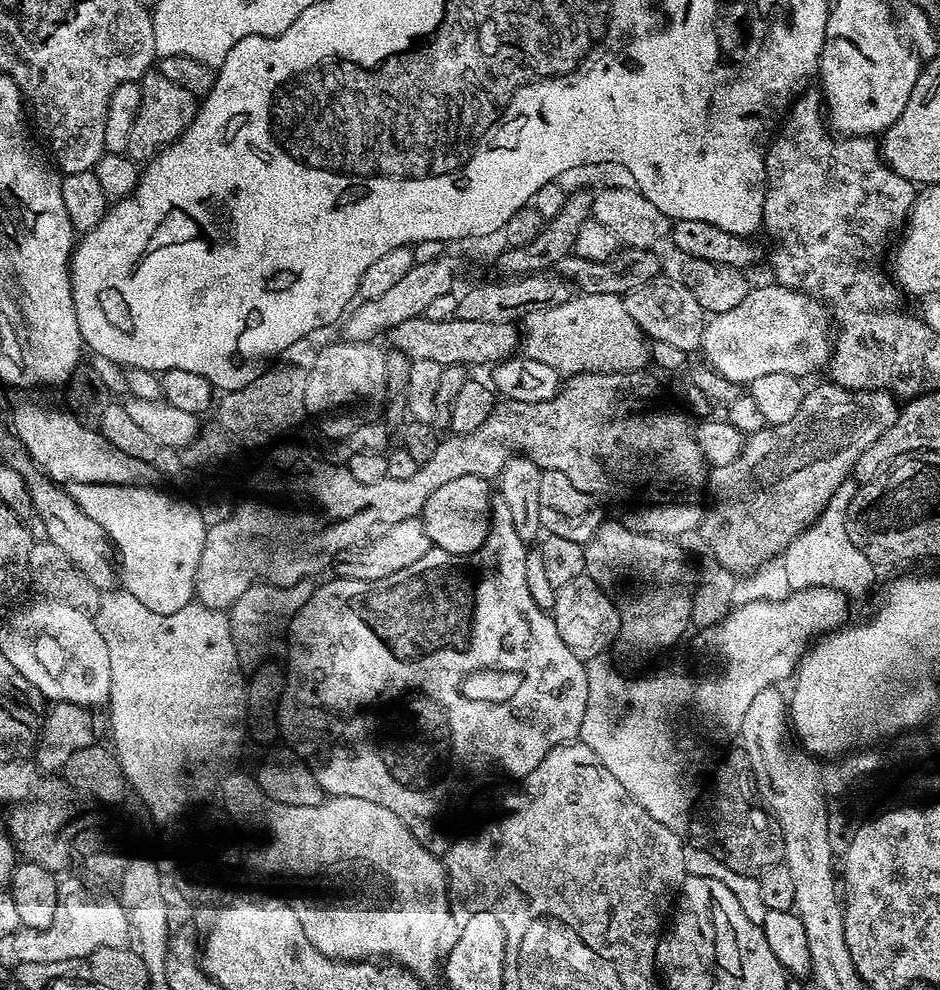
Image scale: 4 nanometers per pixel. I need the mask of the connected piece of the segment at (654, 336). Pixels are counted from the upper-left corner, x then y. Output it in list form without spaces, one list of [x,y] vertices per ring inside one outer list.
[[[661,274],[656,279],[646,282],[646,286],[638,286],[638,290],[630,290],[624,297],[624,305],[630,318],[638,322],[649,341],[666,342],[678,350],[689,354],[695,353],[704,342],[704,325],[706,313],[694,294],[684,285],[683,279],[671,280],[667,274]]]

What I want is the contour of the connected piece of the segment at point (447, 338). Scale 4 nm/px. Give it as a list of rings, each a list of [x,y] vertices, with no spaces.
[[[415,316],[406,322],[398,322],[386,333],[387,343],[412,360],[427,358],[439,364],[488,364],[495,366],[501,360],[517,355],[522,344],[522,332],[516,324],[506,322],[466,322],[465,320],[431,320]]]

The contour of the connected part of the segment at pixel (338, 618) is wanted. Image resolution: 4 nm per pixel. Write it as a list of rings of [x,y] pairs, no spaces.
[[[496,494],[492,497],[492,517],[490,518],[490,530],[486,534],[486,542],[482,542],[482,546],[476,552],[471,552],[469,556],[455,556],[446,550],[434,546],[429,552],[422,554],[422,558],[418,558],[418,562],[412,563],[411,566],[406,566],[406,570],[398,570],[398,574],[390,574],[381,580],[346,580],[335,578],[336,580],[328,580],[325,584],[317,583],[312,589],[310,598],[298,610],[298,614],[288,626],[286,633],[288,672],[286,670],[284,690],[281,694],[278,709],[279,735],[282,737],[282,740],[284,738],[285,742],[288,743],[285,745],[299,756],[301,762],[312,771],[314,778],[318,778],[318,786],[329,797],[366,798],[366,802],[378,802],[378,806],[386,806],[386,810],[391,810],[393,814],[398,814],[398,818],[402,818],[402,822],[406,822],[410,834],[414,834],[414,838],[418,838],[418,842],[422,842],[422,846],[426,846],[426,850],[437,854],[447,853],[448,849],[452,847],[454,831],[452,832],[450,825],[444,824],[448,820],[448,815],[451,812],[458,811],[460,803],[483,780],[488,780],[491,776],[513,776],[512,778],[519,778],[530,774],[530,770],[534,770],[542,762],[542,758],[546,758],[546,754],[550,754],[550,750],[554,750],[554,746],[570,744],[580,735],[582,717],[585,716],[586,706],[588,705],[586,664],[585,661],[578,658],[578,654],[574,654],[574,650],[570,650],[570,646],[566,646],[566,642],[562,642],[561,636],[558,635],[558,626],[554,622],[554,618],[545,609],[540,608],[534,602],[534,598],[530,598],[530,590],[526,584],[526,554],[528,550],[529,545],[524,544],[522,538],[518,538],[511,510],[506,507],[504,499],[499,494]]]

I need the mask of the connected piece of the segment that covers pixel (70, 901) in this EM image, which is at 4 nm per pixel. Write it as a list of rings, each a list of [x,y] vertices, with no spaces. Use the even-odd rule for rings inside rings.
[[[61,879],[56,886],[52,921],[44,928],[21,927],[19,932],[11,936],[11,944],[15,959],[19,962],[68,964],[74,960],[88,960],[102,947],[129,947],[130,929],[119,899],[87,896],[78,881]]]

